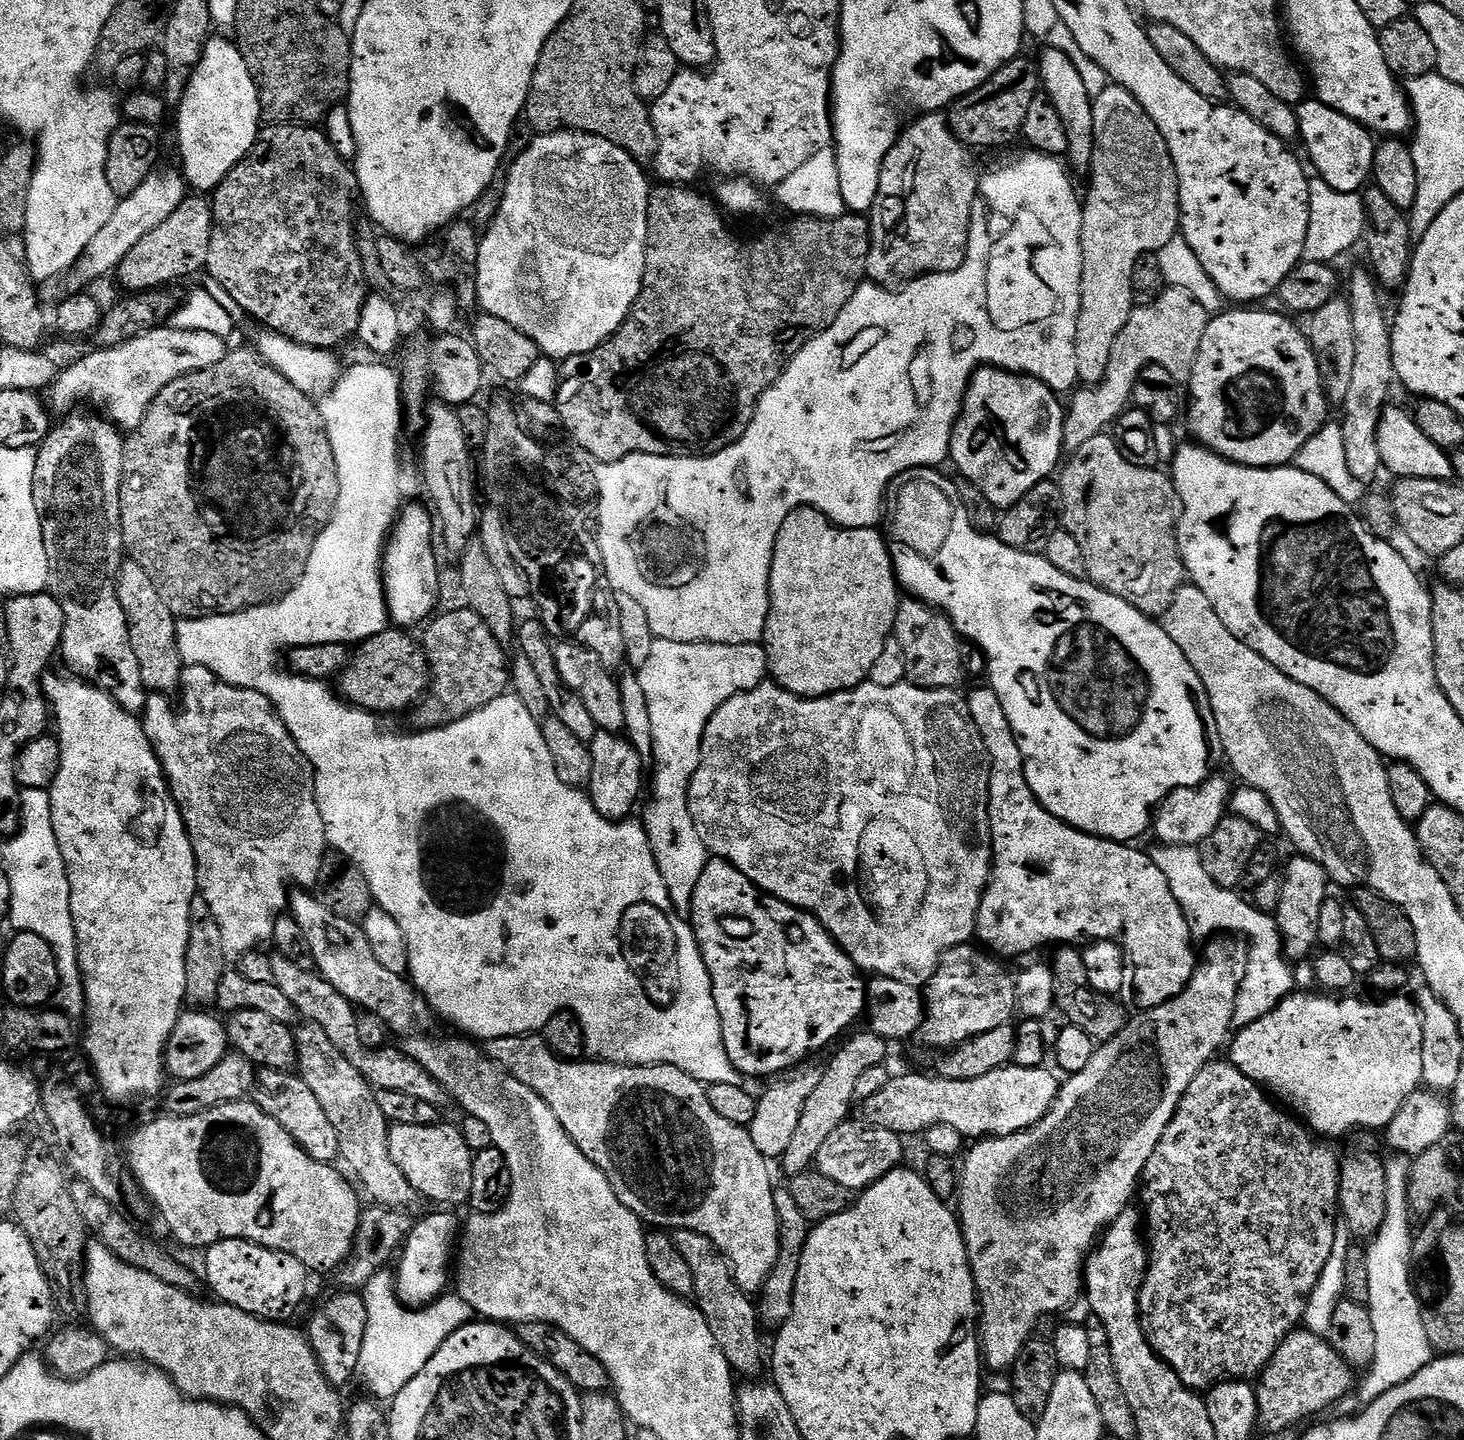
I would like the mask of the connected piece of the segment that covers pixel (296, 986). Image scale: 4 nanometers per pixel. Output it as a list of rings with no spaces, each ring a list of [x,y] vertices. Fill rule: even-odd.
[[[279,954],[273,957],[271,982],[282,990],[305,1021],[322,1026],[326,1035],[330,1037],[331,1043],[374,1089],[398,1090],[398,1094],[411,1094],[414,1098],[422,1098],[422,1102],[430,1102],[437,1106],[449,1103],[448,1091],[430,1074],[426,1074],[426,1070],[422,1070],[422,1066],[418,1066],[418,1062],[414,1062],[414,1058],[410,1058],[407,1051],[400,1049],[399,1052],[391,1046],[382,1048],[365,1046],[362,1038],[358,1038],[356,1005],[342,998],[342,994],[338,994],[338,990],[334,990],[334,986],[330,986],[330,982],[326,982],[319,972],[303,964],[290,962],[285,956]]]

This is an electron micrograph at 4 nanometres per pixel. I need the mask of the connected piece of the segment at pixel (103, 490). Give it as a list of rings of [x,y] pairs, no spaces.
[[[72,414],[67,418],[61,419],[59,421],[60,425],[53,427],[48,433],[48,437],[44,439],[38,446],[38,451],[36,454],[36,469],[34,470],[34,502],[36,503],[36,513],[40,515],[40,521],[42,522],[42,538],[46,542],[46,558],[50,562],[50,574],[48,575],[48,586],[47,591],[52,595],[53,598],[58,602],[58,606],[62,606],[62,614],[64,615],[64,633],[60,639],[60,650],[59,655],[64,656],[64,664],[71,675],[81,679],[87,680],[89,684],[96,685],[97,688],[101,688],[103,692],[108,692],[115,698],[118,702],[118,706],[122,706],[126,711],[133,714],[143,713],[146,702],[149,698],[149,691],[144,687],[142,682],[142,670],[138,670],[138,658],[134,655],[134,646],[130,646],[130,630],[128,629],[128,623],[126,622],[126,614],[122,610],[122,602],[118,602],[118,590],[116,589],[116,579],[120,573],[120,565],[122,563],[122,557],[125,555],[124,551],[124,539],[122,538],[122,526],[120,525],[120,483],[122,482],[122,474],[124,473],[124,442],[125,437],[122,435],[121,429],[117,428],[115,424],[112,423],[111,419],[103,418],[104,420],[99,420],[96,416],[80,416],[81,414]]]

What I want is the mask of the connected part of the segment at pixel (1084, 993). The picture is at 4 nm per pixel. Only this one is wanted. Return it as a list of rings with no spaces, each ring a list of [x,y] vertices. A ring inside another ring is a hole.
[[[1060,946],[1055,949],[1055,952],[1056,957],[1050,960],[1050,967],[1054,974],[1056,1008],[1068,1015],[1069,1022],[1076,1027],[1073,1029],[1089,1036],[1093,1042],[1113,1040],[1128,1023],[1129,1013],[1124,1013],[1124,1008],[1119,1004],[1121,1002],[1119,999],[1103,996],[1089,986],[1086,978],[1084,954],[1079,947]]]

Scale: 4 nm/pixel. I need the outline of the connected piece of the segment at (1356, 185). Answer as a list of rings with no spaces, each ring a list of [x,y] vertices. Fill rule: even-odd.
[[[1305,98],[1295,109],[1300,127],[1298,140],[1304,143],[1316,167],[1315,175],[1339,192],[1360,192],[1369,183],[1374,166],[1377,141],[1373,133],[1315,98]]]

